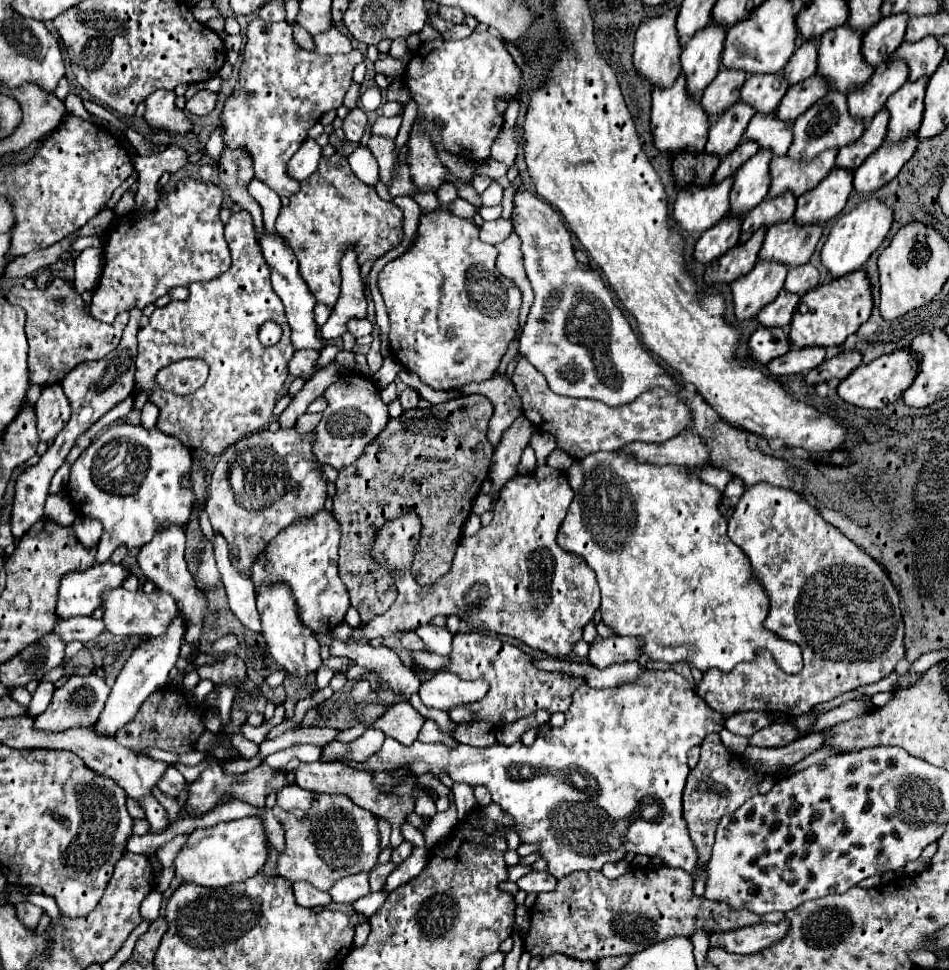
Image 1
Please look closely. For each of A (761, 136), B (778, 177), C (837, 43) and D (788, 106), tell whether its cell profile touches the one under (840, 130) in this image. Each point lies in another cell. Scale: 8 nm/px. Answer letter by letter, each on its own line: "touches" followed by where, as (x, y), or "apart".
A: touches (792, 136)
B: touches (811, 158)
C: touches (838, 90)
D: touches (810, 106)

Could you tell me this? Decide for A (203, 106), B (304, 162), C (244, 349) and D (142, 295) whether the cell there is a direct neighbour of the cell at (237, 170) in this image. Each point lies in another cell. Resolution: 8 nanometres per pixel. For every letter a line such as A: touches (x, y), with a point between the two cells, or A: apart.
A: apart
B: apart
C: touches (252, 223)
D: touches (221, 186)

